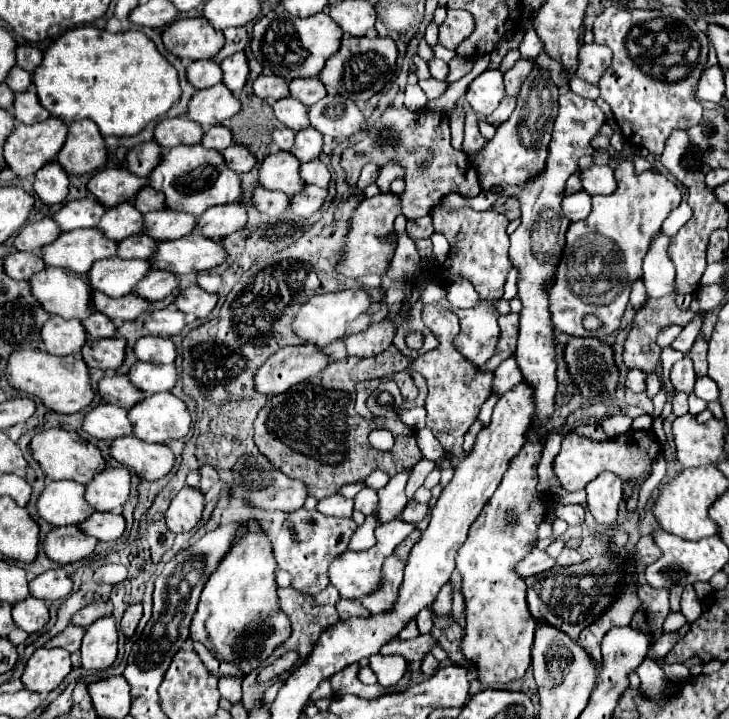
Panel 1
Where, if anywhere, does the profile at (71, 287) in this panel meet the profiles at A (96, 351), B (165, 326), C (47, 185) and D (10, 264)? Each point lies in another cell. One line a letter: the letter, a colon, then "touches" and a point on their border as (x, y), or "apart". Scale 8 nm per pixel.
A: apart
B: apart
C: apart
D: touches (37, 273)

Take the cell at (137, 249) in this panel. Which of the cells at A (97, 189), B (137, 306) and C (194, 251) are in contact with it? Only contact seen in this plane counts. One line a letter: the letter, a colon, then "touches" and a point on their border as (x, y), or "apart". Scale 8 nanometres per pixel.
A: apart
B: apart
C: touches (156, 251)

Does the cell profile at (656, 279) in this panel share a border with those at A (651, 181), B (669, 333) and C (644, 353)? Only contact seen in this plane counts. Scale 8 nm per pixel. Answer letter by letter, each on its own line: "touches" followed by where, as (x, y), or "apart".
A: touches (646, 255)
B: apart
C: touches (662, 296)

